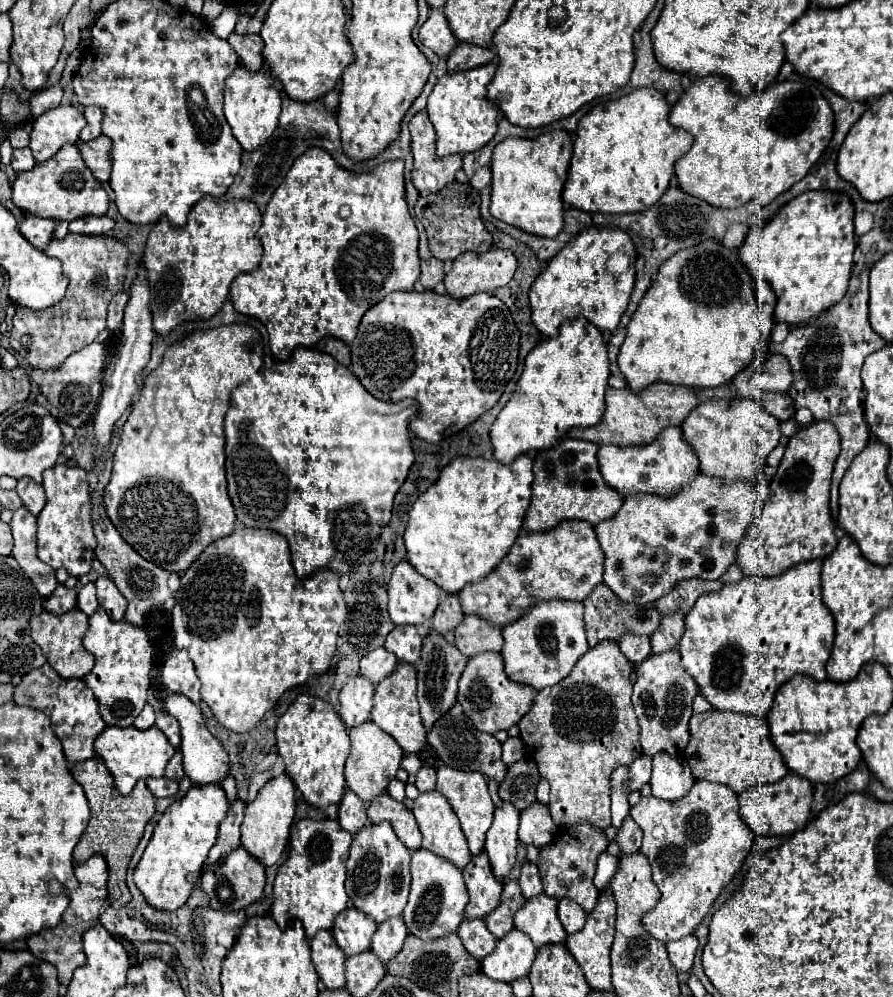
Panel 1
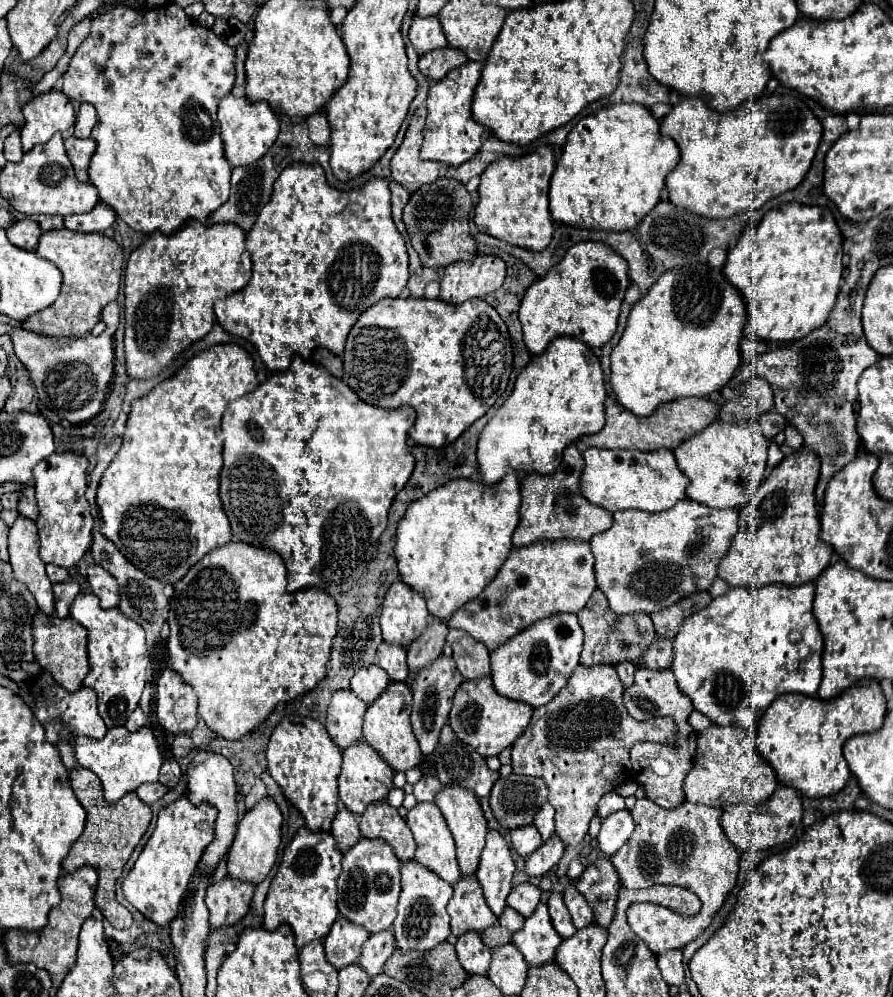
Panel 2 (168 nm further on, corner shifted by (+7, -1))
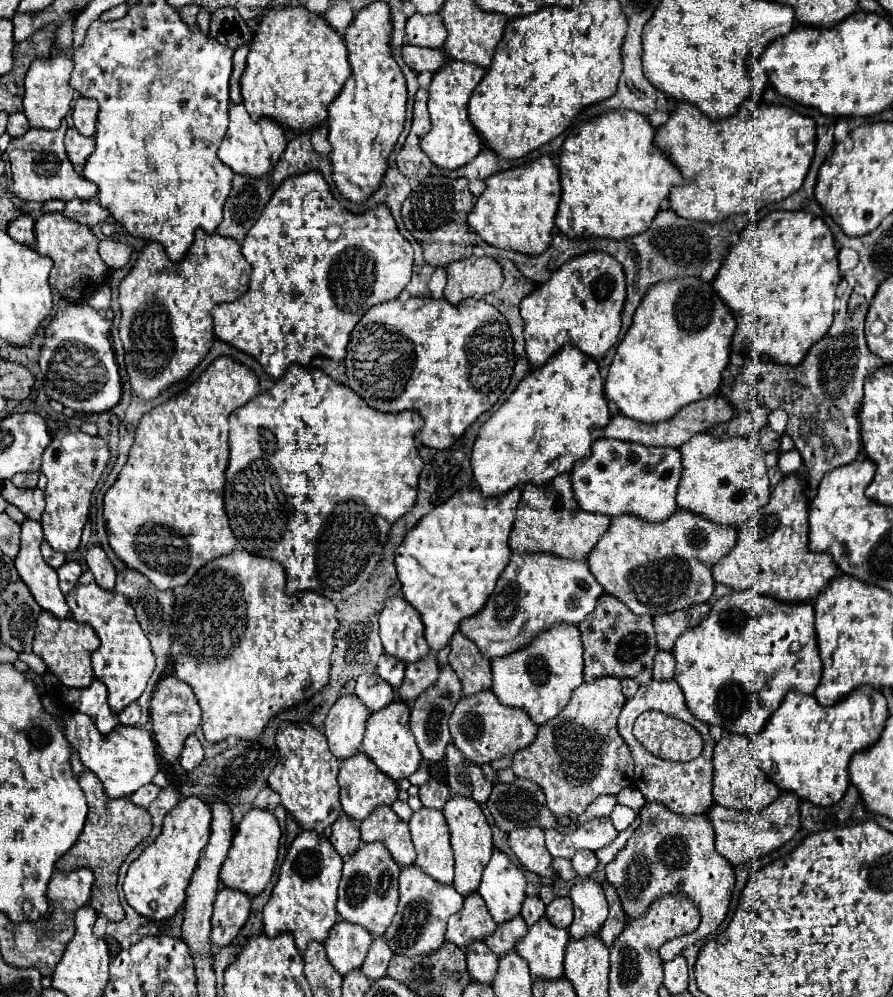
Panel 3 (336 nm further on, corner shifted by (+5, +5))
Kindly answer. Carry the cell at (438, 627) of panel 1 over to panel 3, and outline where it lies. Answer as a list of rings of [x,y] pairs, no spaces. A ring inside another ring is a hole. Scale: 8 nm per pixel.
[[[427,655],[425,661],[419,661],[415,665],[407,665],[403,685],[397,689],[397,697],[405,703],[413,703],[427,687],[431,687],[439,677],[439,665],[435,661],[435,655]]]

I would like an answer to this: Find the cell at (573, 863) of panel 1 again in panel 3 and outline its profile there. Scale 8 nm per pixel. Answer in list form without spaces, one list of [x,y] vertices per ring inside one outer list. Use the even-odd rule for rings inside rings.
[[[585,879],[571,889],[571,901],[575,907],[575,919],[569,927],[571,937],[585,939],[597,935],[607,919],[607,899],[603,887],[593,879]]]

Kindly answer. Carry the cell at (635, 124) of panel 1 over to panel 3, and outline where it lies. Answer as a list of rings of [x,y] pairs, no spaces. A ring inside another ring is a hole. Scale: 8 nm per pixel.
[[[611,111],[571,129],[559,155],[563,185],[563,197],[559,203],[559,213],[555,217],[559,233],[571,239],[603,237],[621,241],[649,229],[653,217],[659,213],[661,201],[669,197],[669,189],[683,183],[679,169],[673,167],[673,163],[659,149],[655,149],[653,137],[655,129],[647,121],[647,117],[639,117],[639,113],[627,111]]]

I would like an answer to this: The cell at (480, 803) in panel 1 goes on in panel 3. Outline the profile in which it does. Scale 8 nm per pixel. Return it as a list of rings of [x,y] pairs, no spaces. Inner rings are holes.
[[[451,797],[451,801],[447,801],[447,805],[443,807],[443,815],[445,815],[447,825],[451,829],[451,847],[455,853],[453,887],[457,889],[457,893],[467,897],[479,889],[481,873],[493,855],[491,827],[487,825],[487,819],[485,819],[479,803],[467,799],[467,797]]]

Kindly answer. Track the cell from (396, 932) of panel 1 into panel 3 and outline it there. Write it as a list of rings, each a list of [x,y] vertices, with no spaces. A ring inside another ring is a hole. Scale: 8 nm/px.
[[[375,937],[373,943],[371,943],[371,949],[367,953],[367,959],[365,963],[361,965],[361,971],[363,975],[369,979],[369,981],[377,981],[381,977],[385,977],[385,971],[387,971],[387,965],[391,961],[393,953],[391,949],[387,947],[387,943],[381,939],[381,937]]]

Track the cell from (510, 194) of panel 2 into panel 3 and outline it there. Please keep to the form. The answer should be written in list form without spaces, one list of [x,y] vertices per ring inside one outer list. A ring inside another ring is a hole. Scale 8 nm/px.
[[[549,155],[535,159],[523,167],[501,171],[485,181],[487,189],[477,199],[473,213],[467,217],[467,225],[487,245],[517,251],[523,255],[541,255],[553,235],[555,213],[561,199],[559,169]]]

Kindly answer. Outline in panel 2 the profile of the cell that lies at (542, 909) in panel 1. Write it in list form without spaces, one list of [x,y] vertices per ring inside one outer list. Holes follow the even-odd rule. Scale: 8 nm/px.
[[[539,903],[533,915],[525,919],[523,929],[513,935],[513,943],[521,949],[529,965],[543,965],[555,959],[555,949],[561,943],[561,937],[551,925],[545,903]]]

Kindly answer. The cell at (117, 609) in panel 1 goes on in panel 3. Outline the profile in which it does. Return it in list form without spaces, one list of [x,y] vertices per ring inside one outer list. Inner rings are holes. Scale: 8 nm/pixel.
[[[93,545],[87,549],[87,565],[95,575],[95,581],[103,589],[113,589],[115,585],[115,567],[101,549],[101,545]]]

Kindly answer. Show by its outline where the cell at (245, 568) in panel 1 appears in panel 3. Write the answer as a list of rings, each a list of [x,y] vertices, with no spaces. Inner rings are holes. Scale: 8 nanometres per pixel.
[[[235,551],[227,557],[209,561],[185,587],[175,589],[177,611],[173,621],[171,659],[175,675],[193,689],[203,709],[203,733],[209,743],[227,737],[257,739],[271,717],[281,709],[311,699],[329,681],[329,655],[335,643],[337,607],[327,601],[327,597],[311,591],[287,597],[283,587],[283,565]]]

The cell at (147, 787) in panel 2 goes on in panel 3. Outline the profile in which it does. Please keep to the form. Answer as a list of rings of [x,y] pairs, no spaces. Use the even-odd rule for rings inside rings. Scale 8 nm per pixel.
[[[149,783],[149,785],[145,785],[145,787],[141,787],[139,791],[135,791],[129,799],[135,803],[135,805],[139,805],[139,807],[149,807],[151,805],[151,801],[159,795],[159,787],[157,785],[153,785],[153,783]]]

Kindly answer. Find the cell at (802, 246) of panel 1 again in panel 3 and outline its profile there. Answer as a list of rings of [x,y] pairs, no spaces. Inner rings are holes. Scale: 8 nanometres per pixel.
[[[769,213],[753,229],[745,229],[739,235],[739,241],[729,247],[713,281],[715,293],[729,307],[737,323],[731,349],[745,355],[765,355],[777,365],[799,365],[833,323],[833,303],[839,281],[837,247],[823,219],[813,217],[811,213]]]

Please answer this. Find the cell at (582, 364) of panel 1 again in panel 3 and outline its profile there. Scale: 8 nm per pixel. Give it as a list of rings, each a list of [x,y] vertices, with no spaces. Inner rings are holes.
[[[565,345],[545,367],[531,371],[511,393],[511,397],[485,421],[477,433],[471,453],[473,479],[477,481],[483,497],[497,497],[525,483],[547,485],[561,473],[569,473],[577,461],[583,461],[591,455],[593,429],[603,429],[611,419],[607,401],[603,395],[603,379],[599,375],[597,363],[589,359],[573,345]]]

